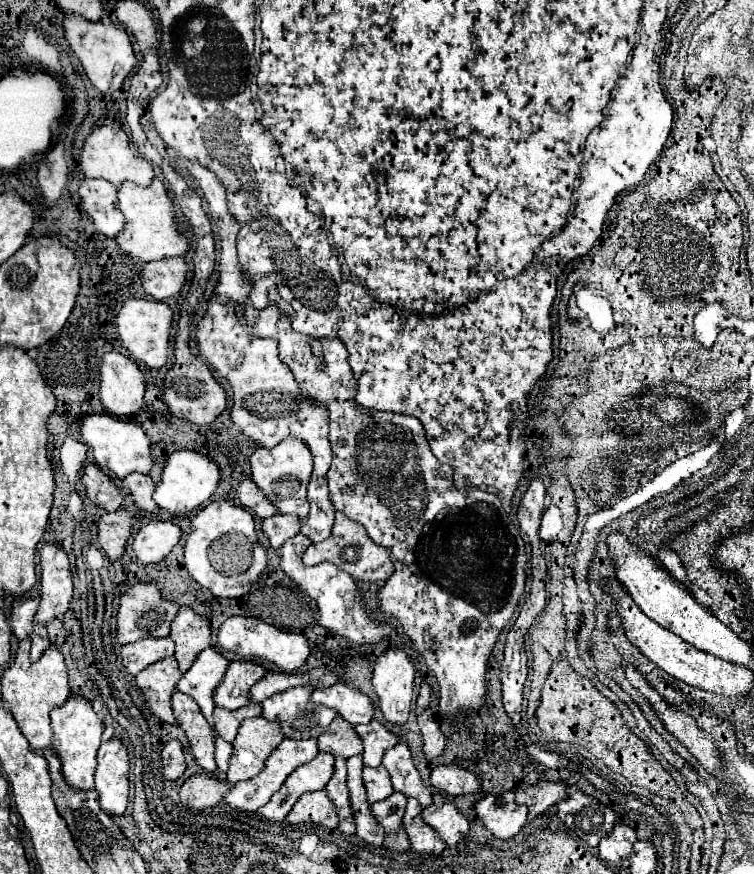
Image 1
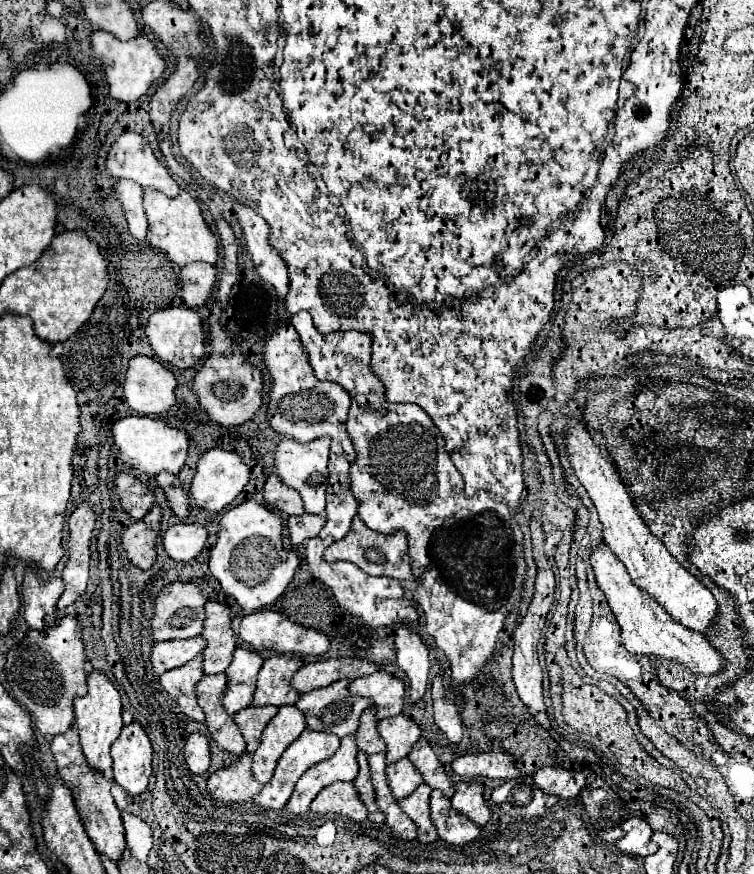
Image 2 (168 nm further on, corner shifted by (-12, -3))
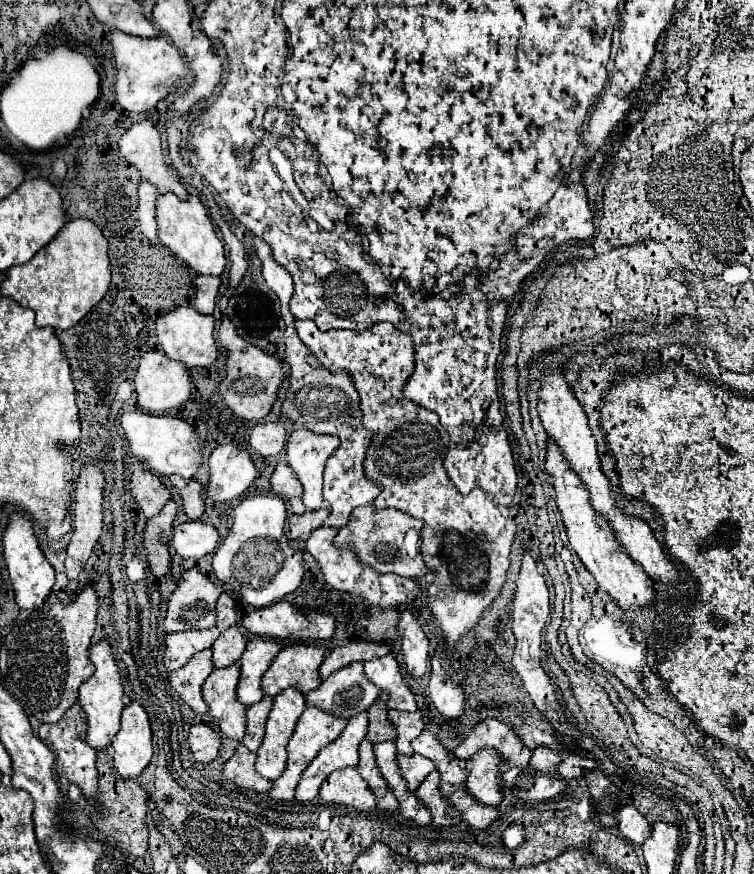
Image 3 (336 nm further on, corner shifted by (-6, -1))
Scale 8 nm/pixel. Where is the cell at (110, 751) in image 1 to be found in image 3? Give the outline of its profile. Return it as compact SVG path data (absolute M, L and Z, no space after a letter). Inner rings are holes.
M136 700L122 712L122 728L112 740L112 758L122 778L136 778L152 758L150 720Z

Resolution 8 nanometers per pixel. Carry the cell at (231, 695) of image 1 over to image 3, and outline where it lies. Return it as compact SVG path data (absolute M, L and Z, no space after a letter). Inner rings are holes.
M294 644L286 646L272 662L268 672L262 678L262 688L268 696L276 696L288 686L298 688L302 694L308 694L322 678L318 678L320 664L328 654L328 648L320 648L314 644Z

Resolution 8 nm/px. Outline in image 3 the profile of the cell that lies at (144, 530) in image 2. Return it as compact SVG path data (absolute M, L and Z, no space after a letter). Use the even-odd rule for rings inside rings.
M170 500L164 510L150 518L144 530L146 538L146 554L148 564L154 576L161 577L170 570L170 538L172 538L172 522L178 514L178 504Z

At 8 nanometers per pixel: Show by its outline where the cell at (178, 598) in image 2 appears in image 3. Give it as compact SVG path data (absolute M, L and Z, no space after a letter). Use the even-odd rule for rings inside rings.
M186 570L170 596L164 630L184 632L216 626L216 600L222 592L224 588L216 586L202 572Z

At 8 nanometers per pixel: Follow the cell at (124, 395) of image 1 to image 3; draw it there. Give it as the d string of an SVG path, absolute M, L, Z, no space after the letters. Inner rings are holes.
M160 350L146 352L140 360L138 372L136 372L136 392L138 392L138 406L148 412L166 412L170 408L182 406L192 392L192 378L186 366L180 362L174 362L166 358Z

